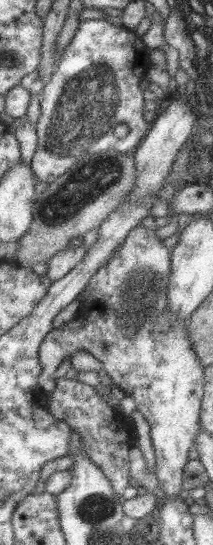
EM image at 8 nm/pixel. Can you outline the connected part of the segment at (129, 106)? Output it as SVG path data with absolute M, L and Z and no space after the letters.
M106 19L81 21L77 34L58 63L56 73L46 82L40 96L42 117L37 125L40 141L32 163L40 181L48 184L56 182L86 155L110 150L133 154L142 145L154 126L146 119L146 95L142 89L142 81L155 66L151 60L152 50L138 32L125 25L118 27Z

